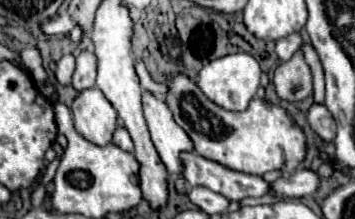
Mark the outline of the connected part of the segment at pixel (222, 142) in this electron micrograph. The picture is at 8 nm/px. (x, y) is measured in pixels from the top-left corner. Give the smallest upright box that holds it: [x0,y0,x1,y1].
[167,76,307,176]

